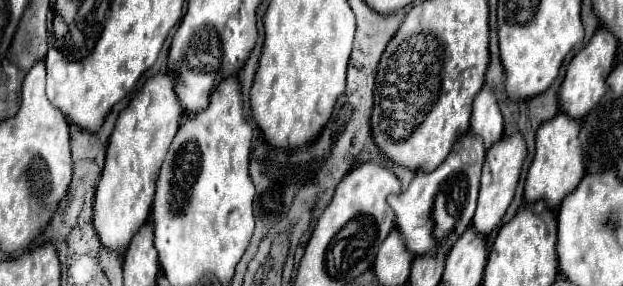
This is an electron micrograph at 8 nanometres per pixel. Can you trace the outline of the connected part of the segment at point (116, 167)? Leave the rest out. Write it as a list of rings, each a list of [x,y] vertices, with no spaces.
[[[166,73],[150,77],[140,93],[134,95],[130,105],[120,113],[110,135],[106,165],[94,197],[94,229],[104,247],[122,253],[126,243],[130,243],[134,237],[134,231],[146,223],[154,199],[158,171],[180,127],[182,115],[184,111],[174,91],[174,79]]]

